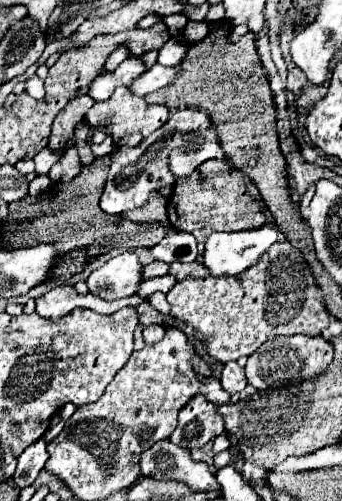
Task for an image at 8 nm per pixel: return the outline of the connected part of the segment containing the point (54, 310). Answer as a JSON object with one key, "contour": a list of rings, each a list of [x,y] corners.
{"contour":[[[60,286],[60,288],[54,288],[50,292],[46,292],[44,296],[40,296],[36,300],[36,312],[44,318],[52,318],[52,320],[58,320],[62,318],[64,314],[68,314],[70,310],[74,308],[90,308],[98,314],[112,314],[116,310],[120,310],[122,306],[138,306],[144,298],[138,298],[138,296],[130,296],[130,298],[120,298],[120,300],[112,300],[112,302],[106,302],[106,300],[98,300],[98,296],[92,296],[92,294],[76,294],[72,286]]]}

